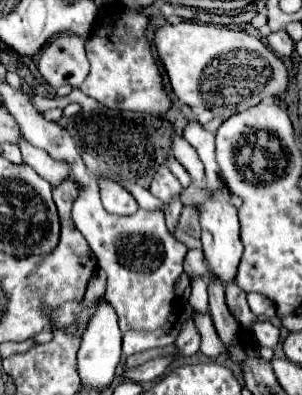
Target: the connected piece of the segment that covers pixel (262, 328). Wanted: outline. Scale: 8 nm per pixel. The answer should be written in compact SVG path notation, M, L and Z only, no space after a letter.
M255 322L253 336L255 336L255 340L257 340L259 346L275 348L279 344L279 328L275 328L269 322Z

